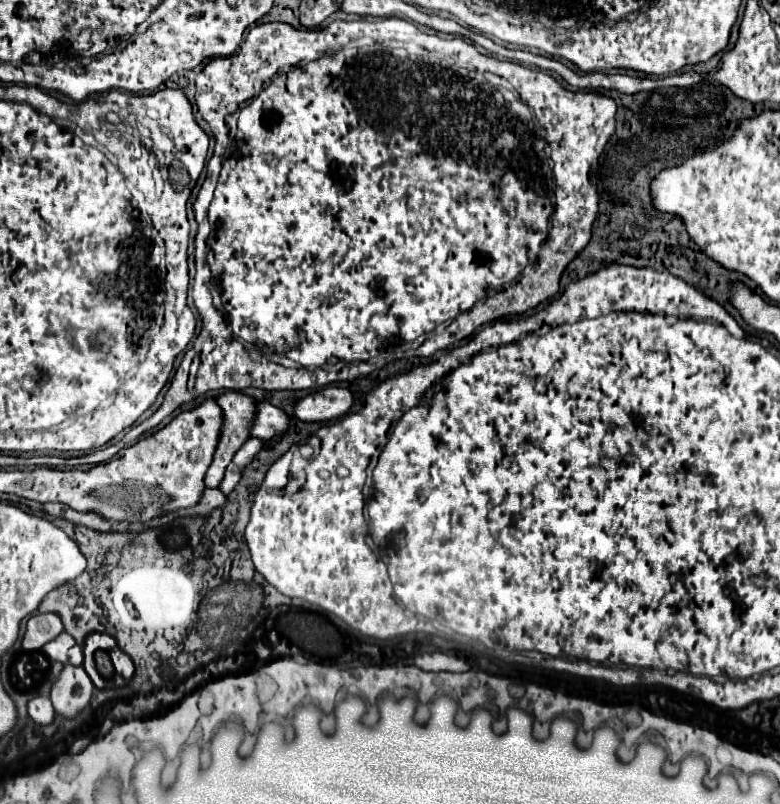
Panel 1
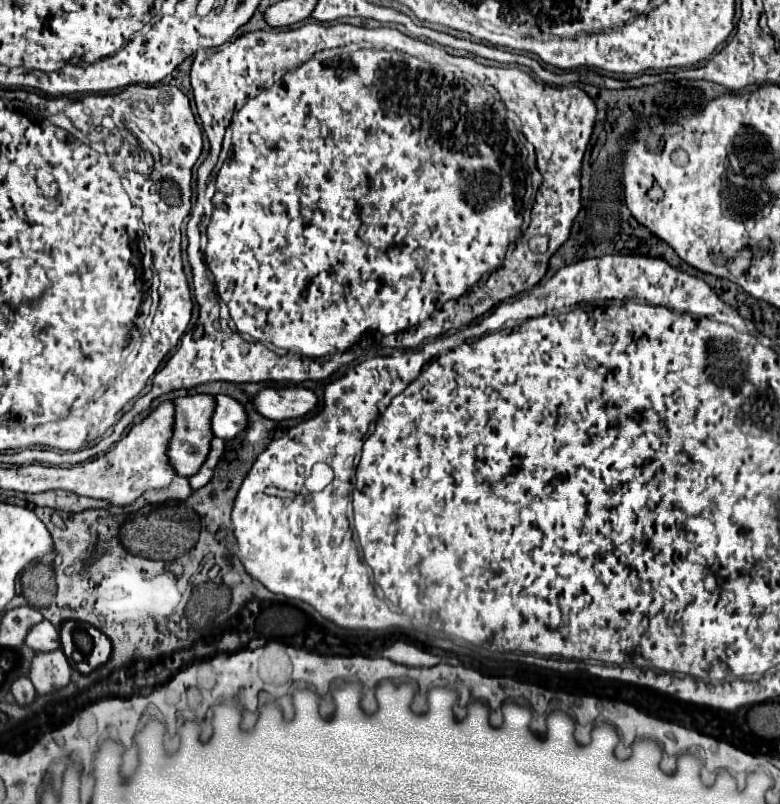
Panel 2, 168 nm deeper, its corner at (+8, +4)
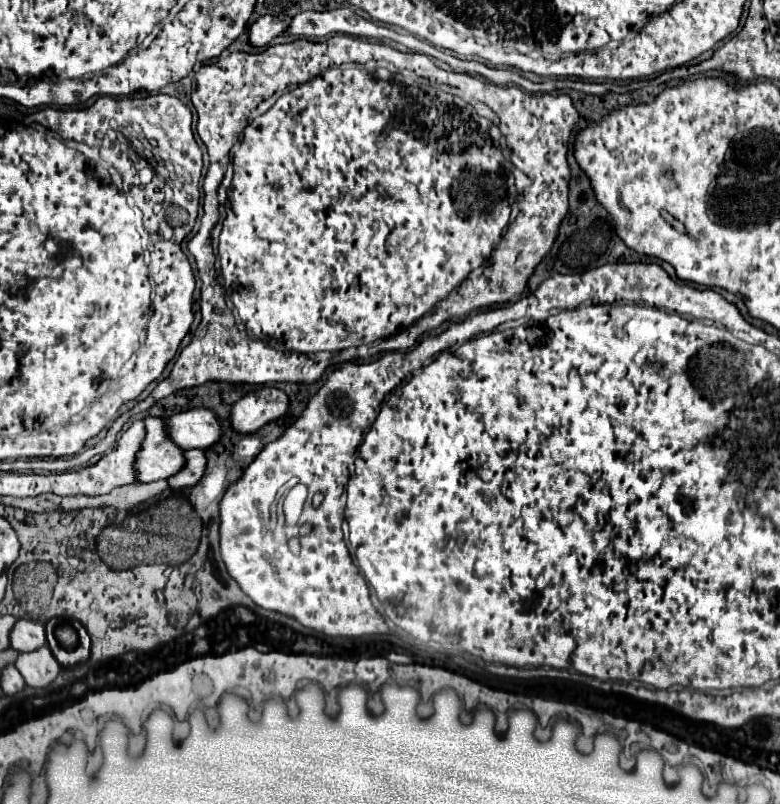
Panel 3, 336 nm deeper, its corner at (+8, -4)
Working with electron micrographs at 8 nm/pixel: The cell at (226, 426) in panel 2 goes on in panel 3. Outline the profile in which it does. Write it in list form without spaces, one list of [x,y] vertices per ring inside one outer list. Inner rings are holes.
[[[189,409],[163,417],[169,439],[179,449],[207,449],[221,437],[221,423],[209,409]]]

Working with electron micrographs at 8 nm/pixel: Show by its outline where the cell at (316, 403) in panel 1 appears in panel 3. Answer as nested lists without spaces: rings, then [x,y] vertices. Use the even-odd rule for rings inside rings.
[[[259,387],[249,391],[231,405],[229,423],[231,429],[243,435],[255,433],[273,419],[279,419],[289,409],[289,399],[275,387]]]

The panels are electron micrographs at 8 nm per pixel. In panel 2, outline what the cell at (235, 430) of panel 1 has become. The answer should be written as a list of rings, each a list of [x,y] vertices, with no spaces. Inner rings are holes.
[[[197,393],[197,395],[187,395],[187,397],[177,397],[175,399],[175,429],[173,429],[173,439],[169,447],[169,459],[173,459],[173,467],[177,465],[177,473],[183,477],[195,475],[201,465],[205,463],[211,441],[213,441],[213,431],[211,431],[211,417],[215,411],[215,397],[207,393]]]

